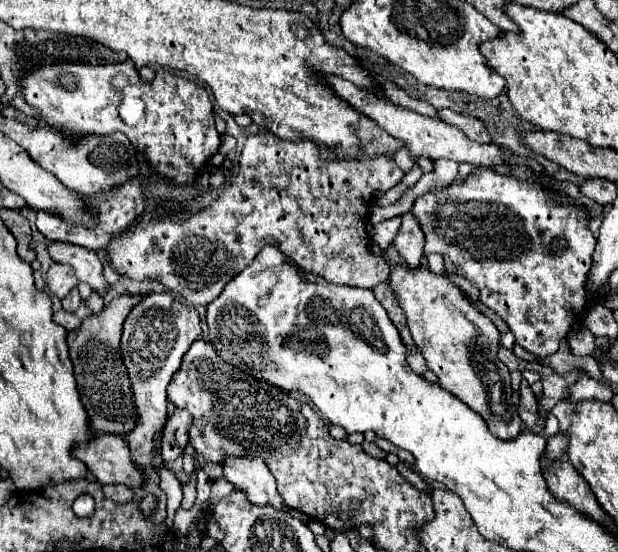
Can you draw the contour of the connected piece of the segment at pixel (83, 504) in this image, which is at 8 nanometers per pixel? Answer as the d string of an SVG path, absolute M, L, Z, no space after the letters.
M88 494L76 498L76 514L78 516L90 516L92 510L94 510L94 500Z

